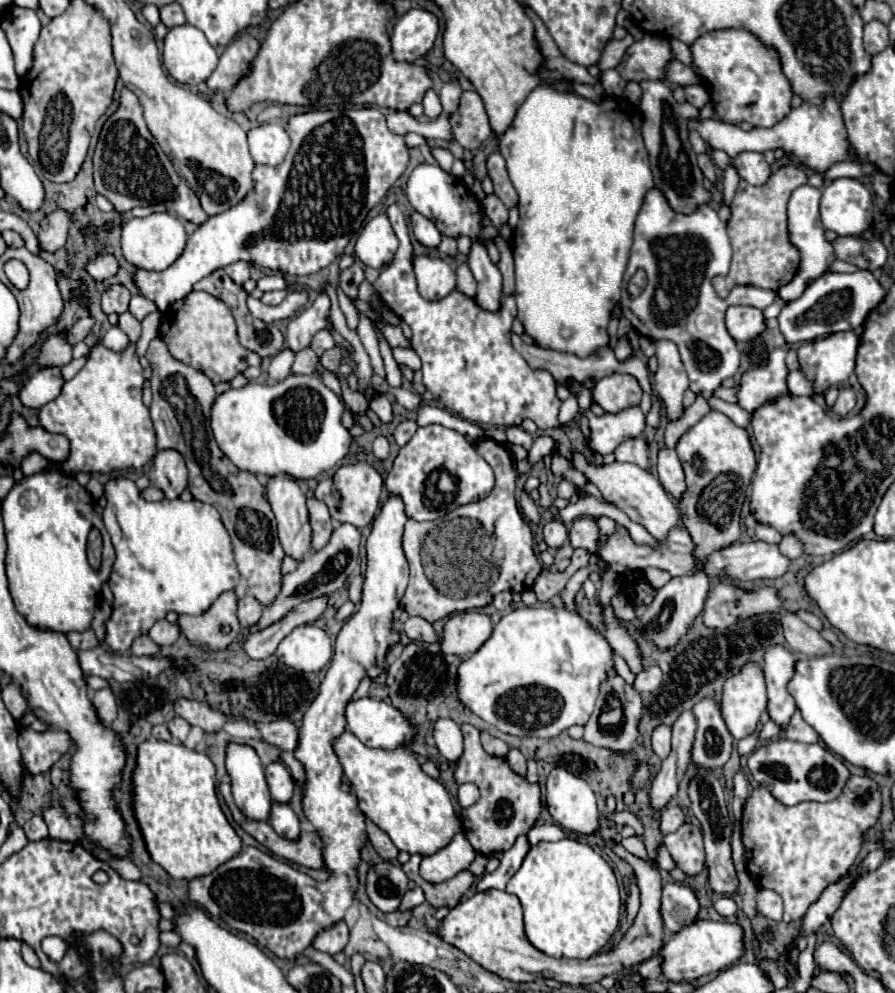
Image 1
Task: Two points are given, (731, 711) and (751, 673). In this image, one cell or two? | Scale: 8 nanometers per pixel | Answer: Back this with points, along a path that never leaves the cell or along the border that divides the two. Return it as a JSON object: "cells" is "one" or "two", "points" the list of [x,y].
{"cells":"one","points":[[742,707],[753,692]]}

